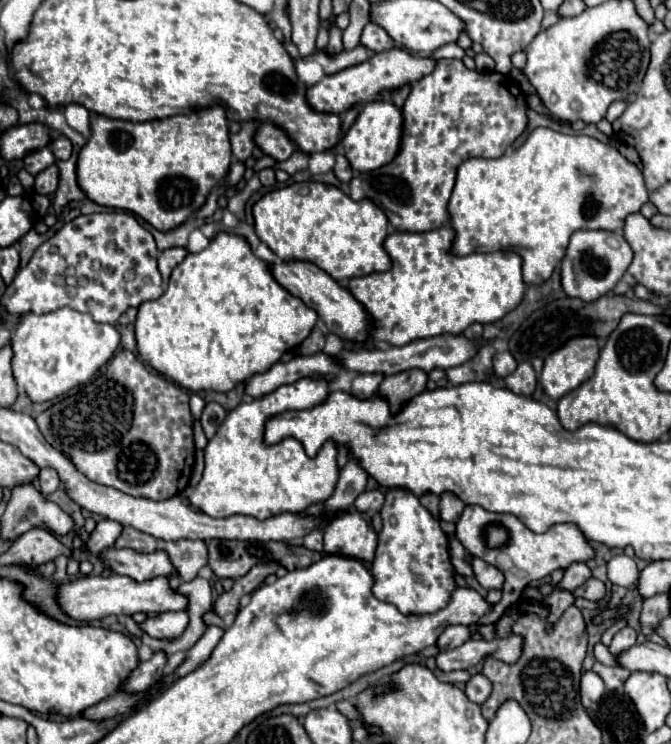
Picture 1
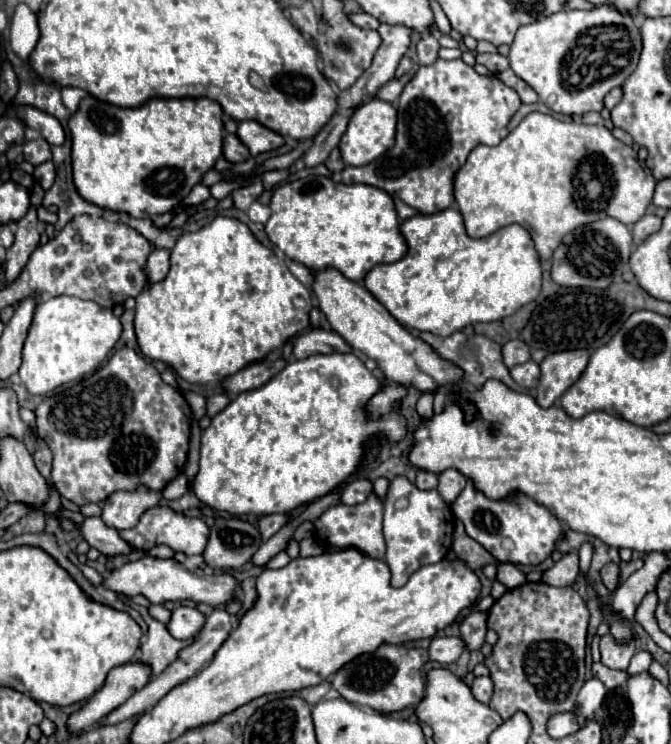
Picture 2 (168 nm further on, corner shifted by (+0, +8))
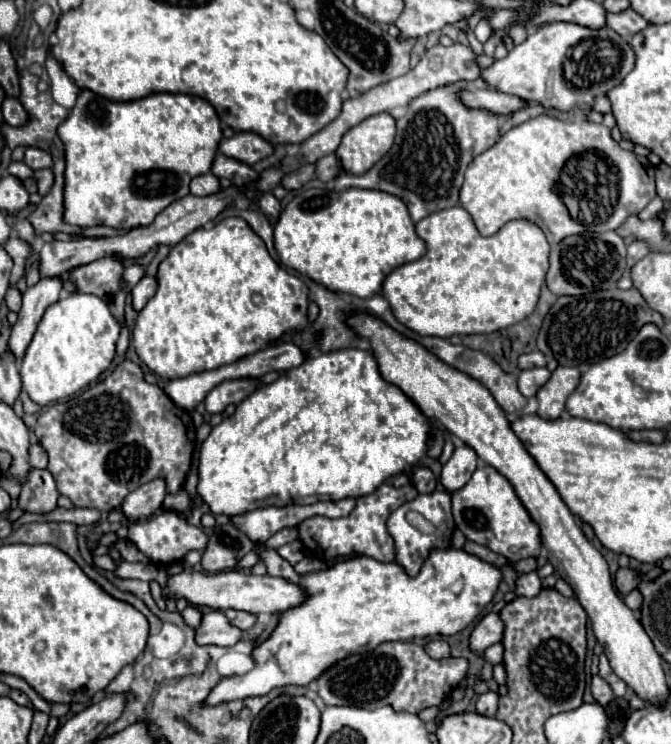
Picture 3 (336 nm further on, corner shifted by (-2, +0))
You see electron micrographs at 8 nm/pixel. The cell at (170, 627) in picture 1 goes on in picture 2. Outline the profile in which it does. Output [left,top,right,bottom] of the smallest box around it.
[168,607,206,639]

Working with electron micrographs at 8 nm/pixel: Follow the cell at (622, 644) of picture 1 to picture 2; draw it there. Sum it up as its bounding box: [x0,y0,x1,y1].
[600,635,636,669]

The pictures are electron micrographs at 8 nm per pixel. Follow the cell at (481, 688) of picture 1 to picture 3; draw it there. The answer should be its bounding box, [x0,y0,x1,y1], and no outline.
[476,691,498,717]

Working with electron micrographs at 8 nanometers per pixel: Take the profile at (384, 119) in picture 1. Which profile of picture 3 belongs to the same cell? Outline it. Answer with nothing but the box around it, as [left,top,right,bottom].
[336,113,396,175]

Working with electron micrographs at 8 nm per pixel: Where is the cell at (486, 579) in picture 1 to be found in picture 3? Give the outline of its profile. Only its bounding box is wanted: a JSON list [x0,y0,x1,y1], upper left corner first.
[516,573,542,597]

